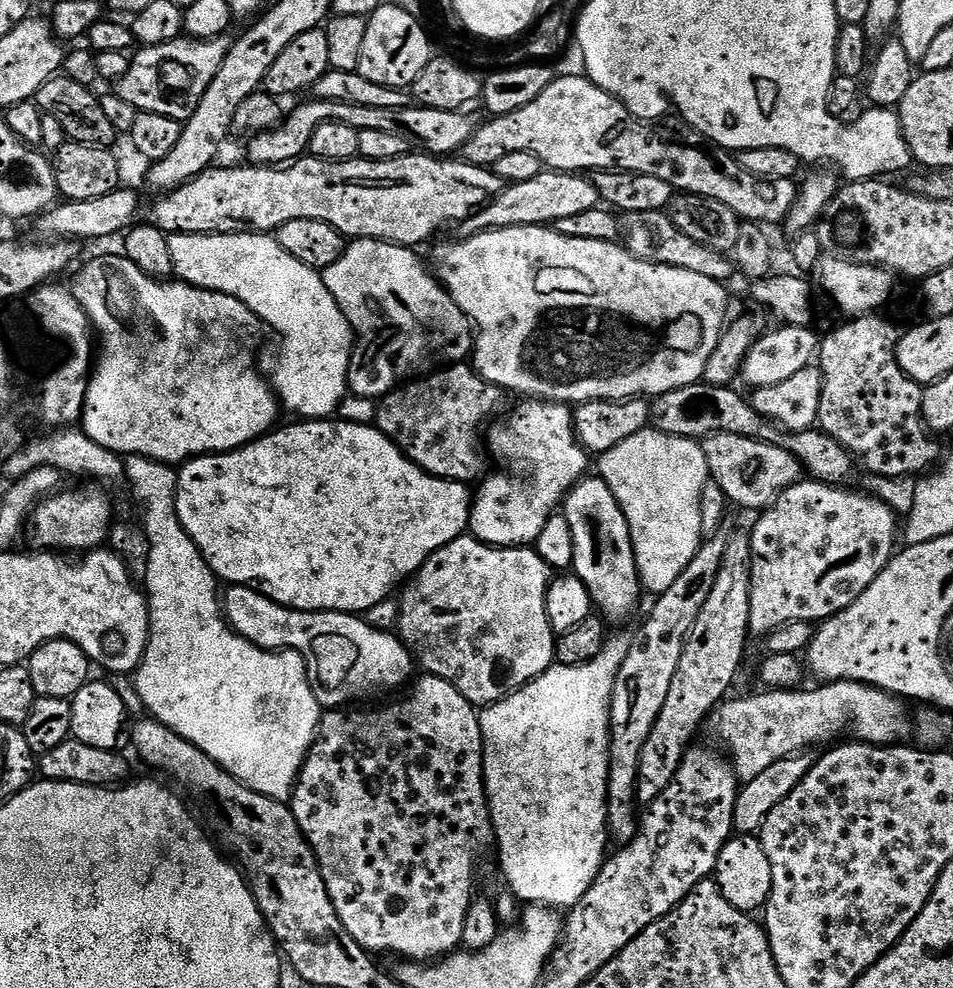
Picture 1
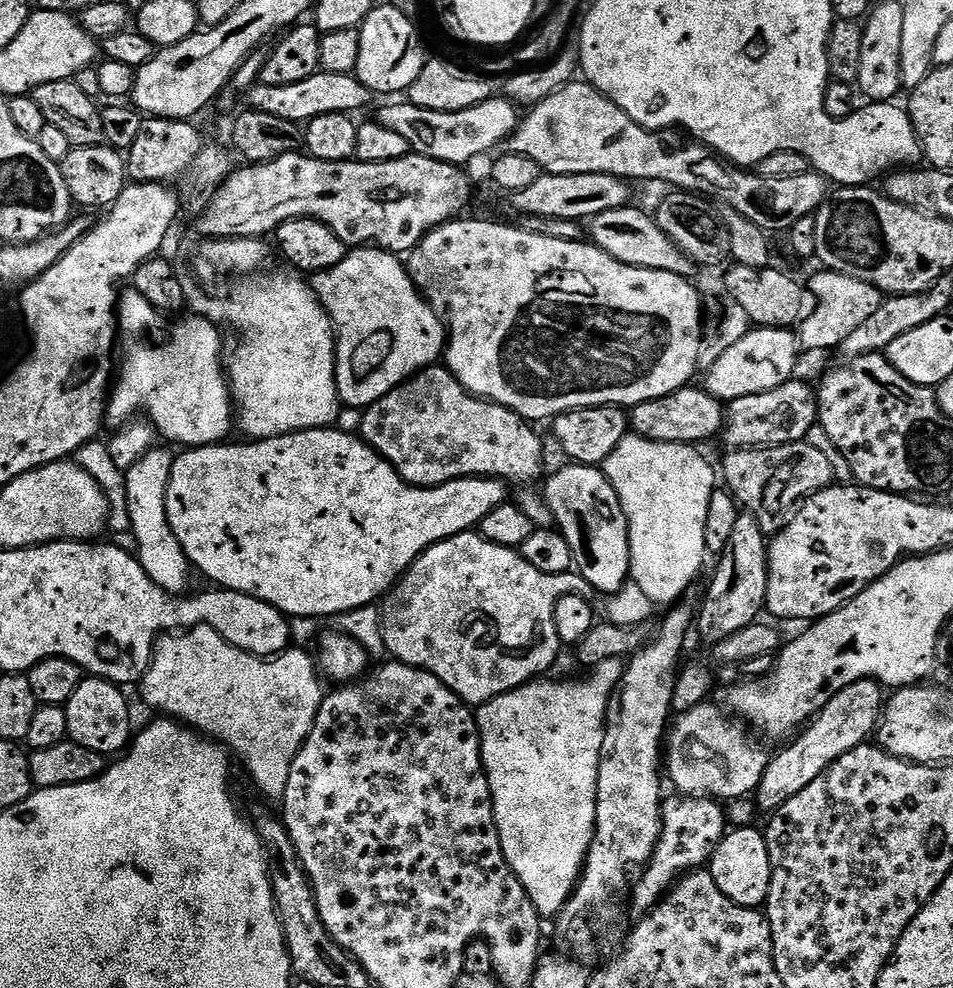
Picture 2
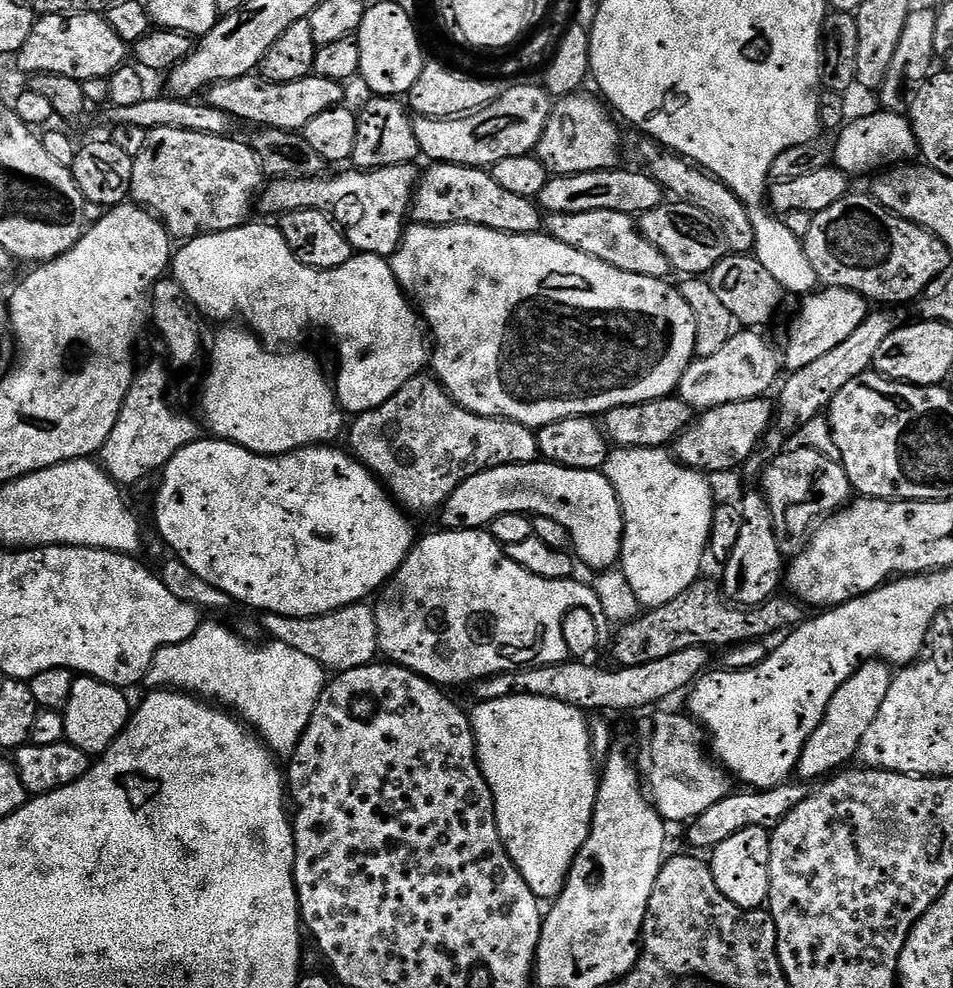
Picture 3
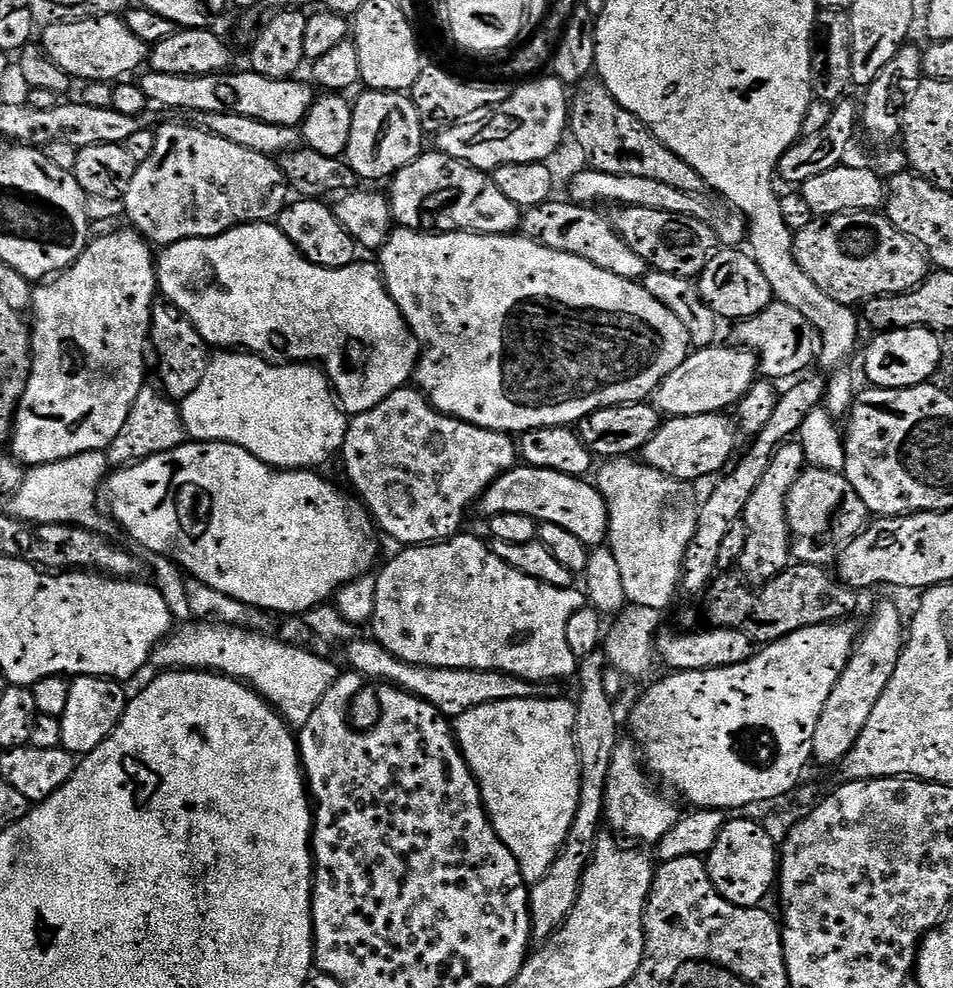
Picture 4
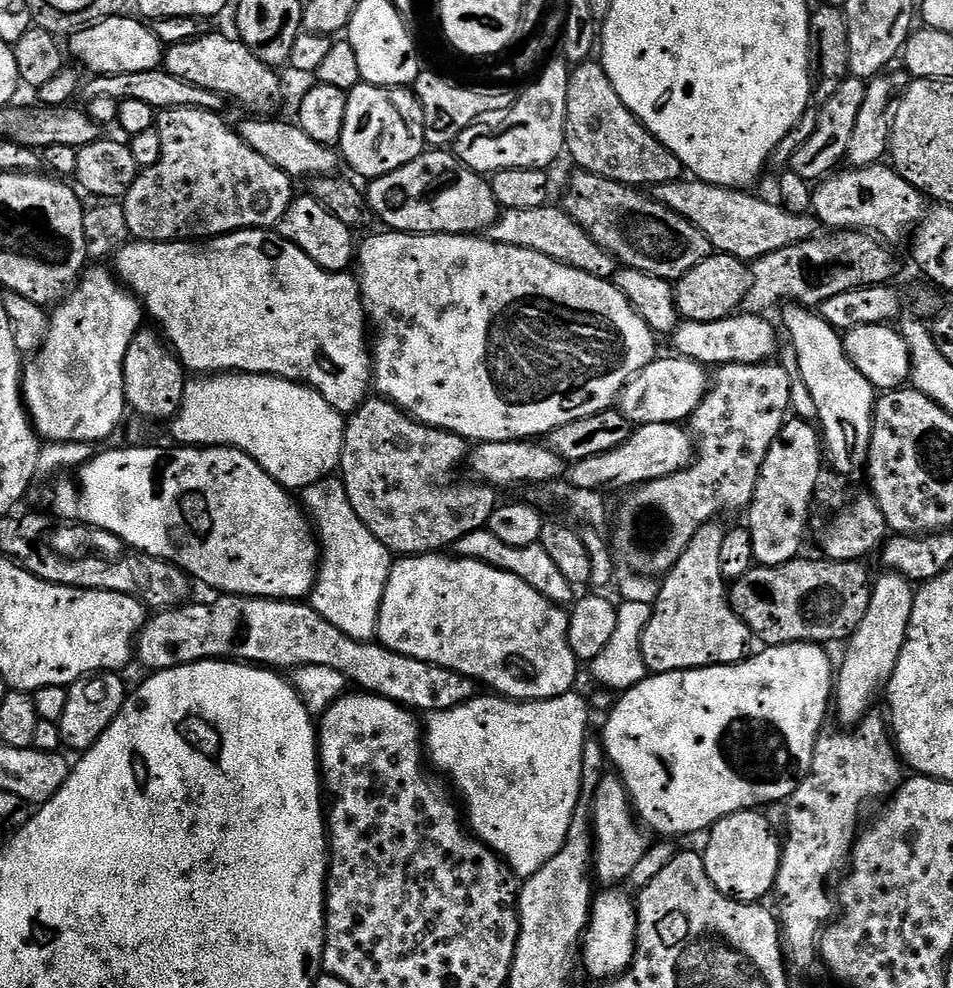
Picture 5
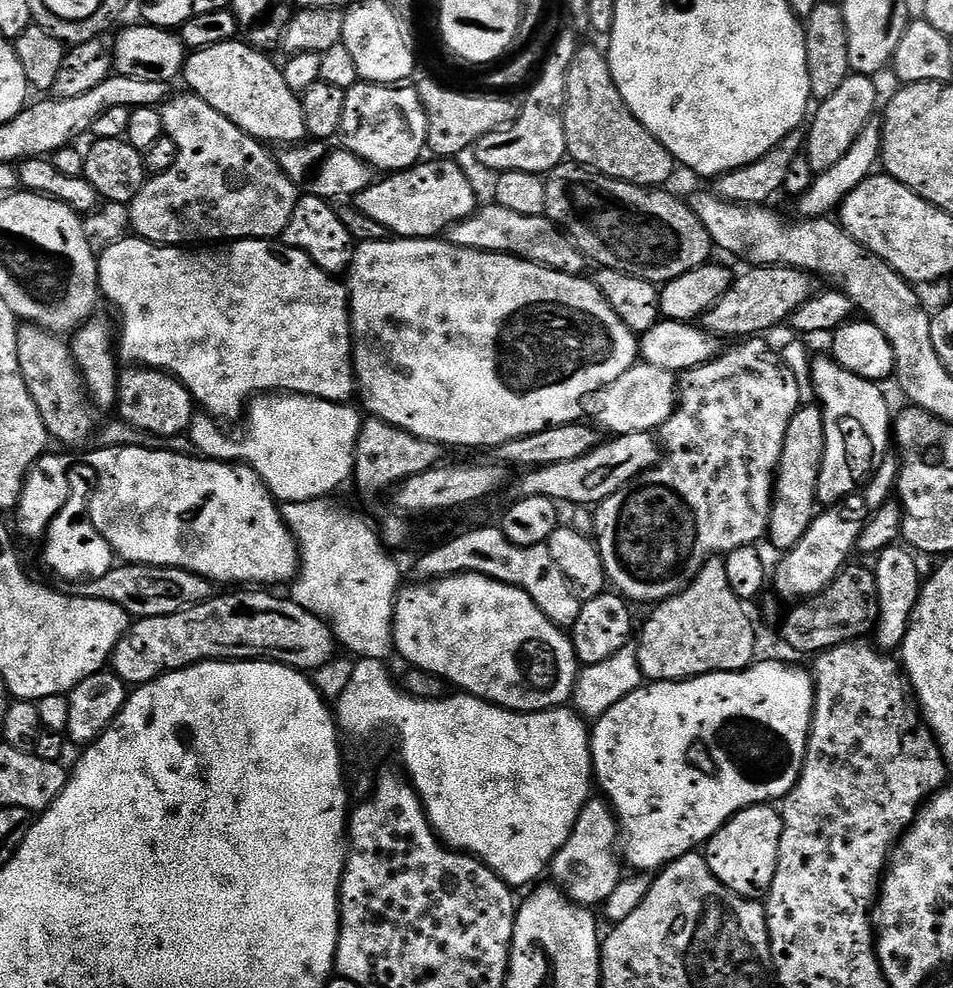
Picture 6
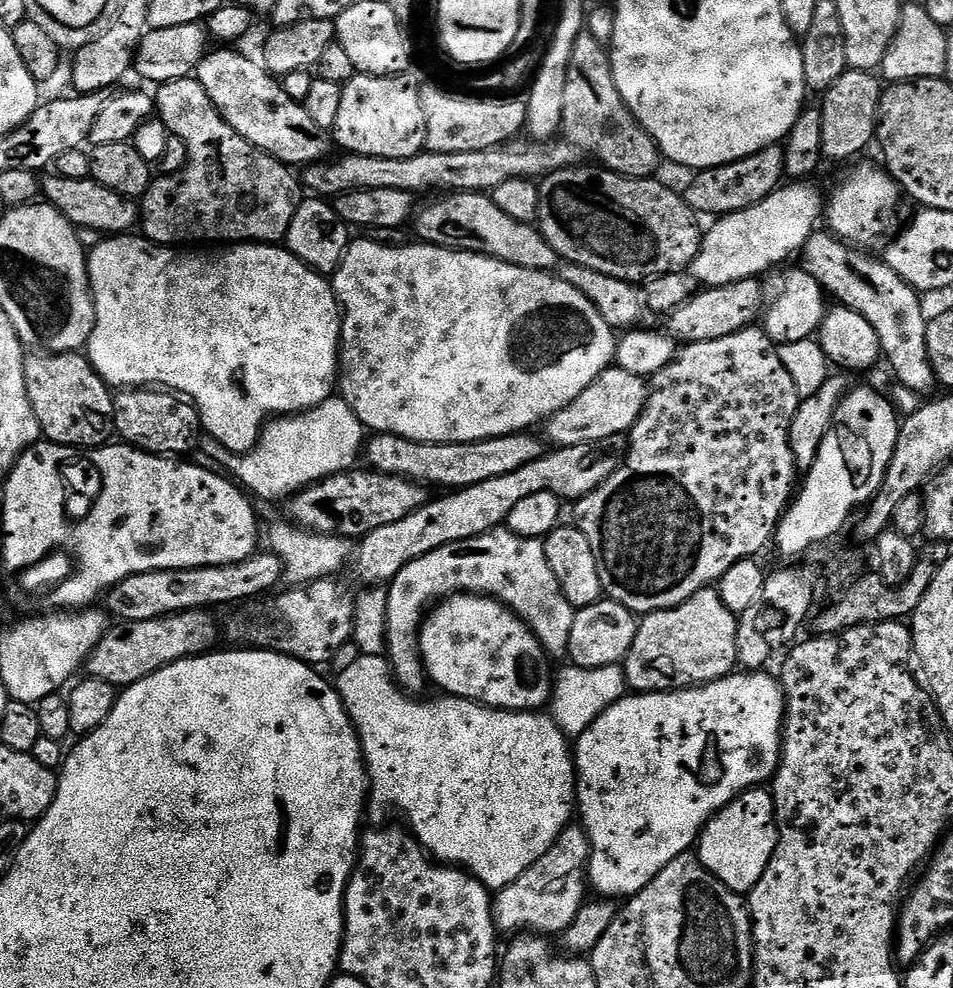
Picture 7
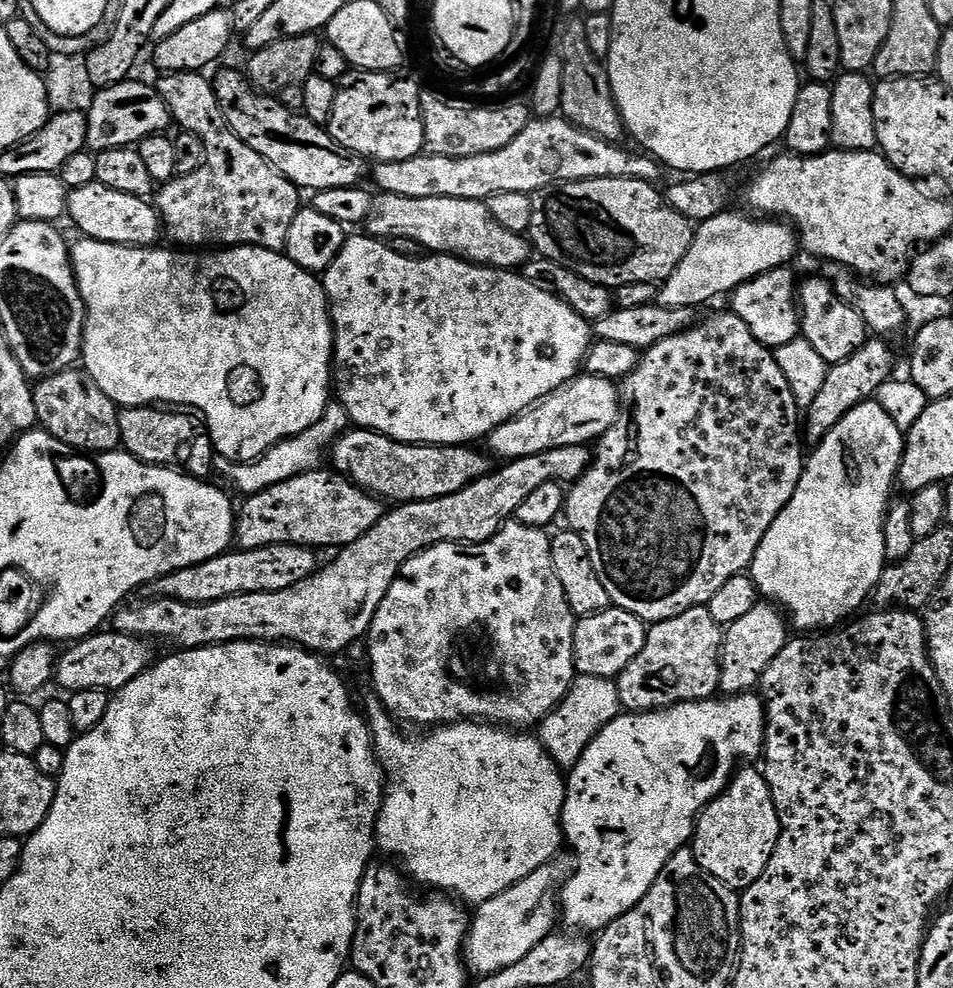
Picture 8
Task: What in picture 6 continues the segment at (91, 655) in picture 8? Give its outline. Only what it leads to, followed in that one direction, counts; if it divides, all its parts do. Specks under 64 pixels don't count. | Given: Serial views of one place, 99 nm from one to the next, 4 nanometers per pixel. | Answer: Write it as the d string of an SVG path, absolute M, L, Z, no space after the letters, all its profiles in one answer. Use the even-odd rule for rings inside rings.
M236 590L229 596L213 595L211 600L183 608L180 612L166 614L162 618L146 618L129 623L127 632L118 642L110 661L111 671L128 686L149 684L165 672L177 672L205 660L239 660L259 654L264 658L275 658L290 668L315 670L333 659L338 641L333 630L320 616L304 609L291 598L271 596L268 590Z

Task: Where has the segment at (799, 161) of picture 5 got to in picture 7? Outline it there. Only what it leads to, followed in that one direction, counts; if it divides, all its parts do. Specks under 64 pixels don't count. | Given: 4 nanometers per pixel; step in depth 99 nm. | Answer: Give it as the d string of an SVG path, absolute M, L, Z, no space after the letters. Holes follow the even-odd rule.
M847 71L823 93L824 104L819 105L822 114L822 138L820 155L825 161L857 159L859 152L873 147L876 138L876 124L880 113L882 84L873 73ZM876 80L877 81L876 81ZM880 83L880 84L879 84ZM856 156L856 157L855 157Z

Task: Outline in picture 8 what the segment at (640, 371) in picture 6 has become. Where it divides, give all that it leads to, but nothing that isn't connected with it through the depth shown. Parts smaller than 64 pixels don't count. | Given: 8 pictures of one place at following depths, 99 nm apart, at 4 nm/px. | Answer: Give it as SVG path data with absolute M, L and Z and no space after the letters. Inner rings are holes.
M580 374L569 384L563 384L539 400L534 407L527 408L519 416L513 416L510 422L495 428L486 437L486 448L497 461L511 462L530 454L554 450L558 446L591 445L616 425L621 411L620 390L613 381L601 376Z

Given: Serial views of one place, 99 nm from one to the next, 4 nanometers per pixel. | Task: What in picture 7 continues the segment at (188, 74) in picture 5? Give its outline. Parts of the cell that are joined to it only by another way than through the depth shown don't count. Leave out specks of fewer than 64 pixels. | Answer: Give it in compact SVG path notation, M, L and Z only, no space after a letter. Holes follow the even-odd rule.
M220 46L215 50L204 55L195 70L195 79L200 81L202 90L210 94L210 102L214 102L222 118L246 138L246 142L289 166L319 164L333 155L333 137L325 129L314 126L303 103L292 100L283 83L278 82L263 63L256 61L255 64L250 57L235 52L237 49L232 46Z

